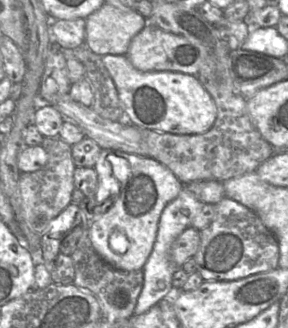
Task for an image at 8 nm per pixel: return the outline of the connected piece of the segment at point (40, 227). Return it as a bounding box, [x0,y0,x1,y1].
[18,137,76,235]

